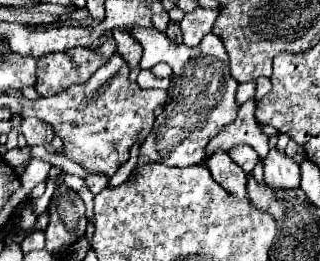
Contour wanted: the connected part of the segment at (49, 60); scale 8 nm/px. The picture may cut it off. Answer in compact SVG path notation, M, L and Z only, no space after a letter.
M114 38L100 42L96 48L76 46L66 52L46 54L38 60L34 88L40 96L50 96L74 84L84 84L114 54L118 54Z

